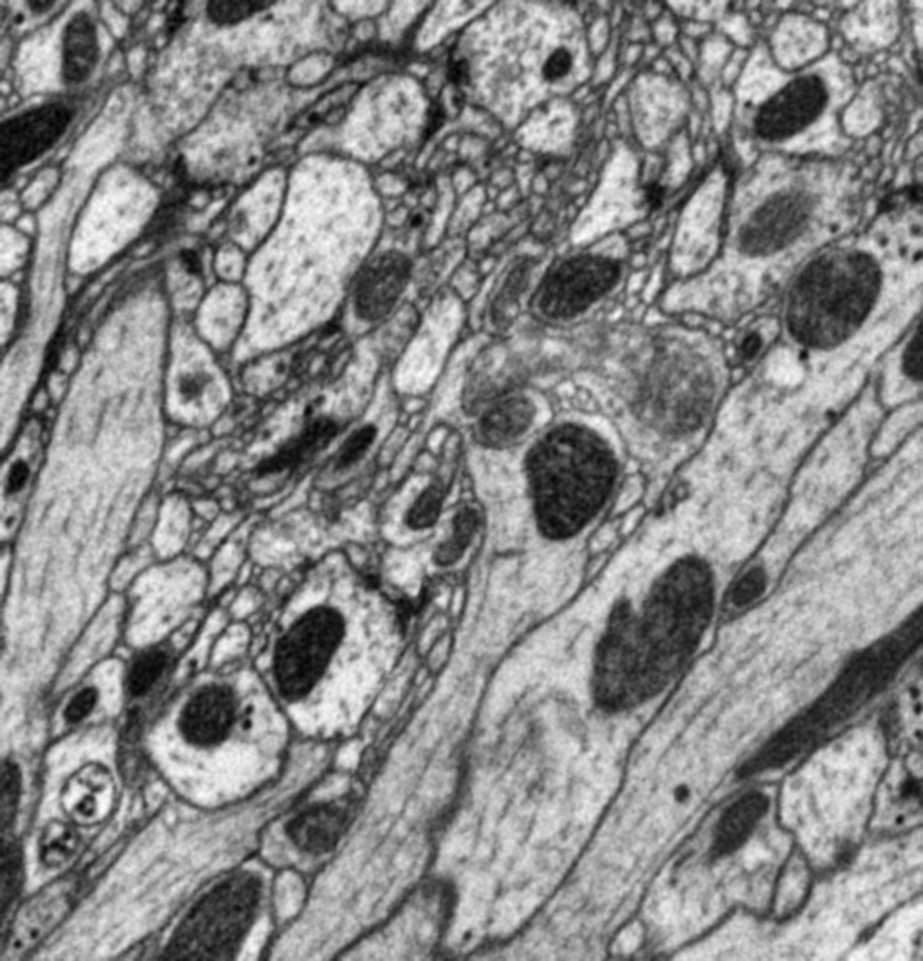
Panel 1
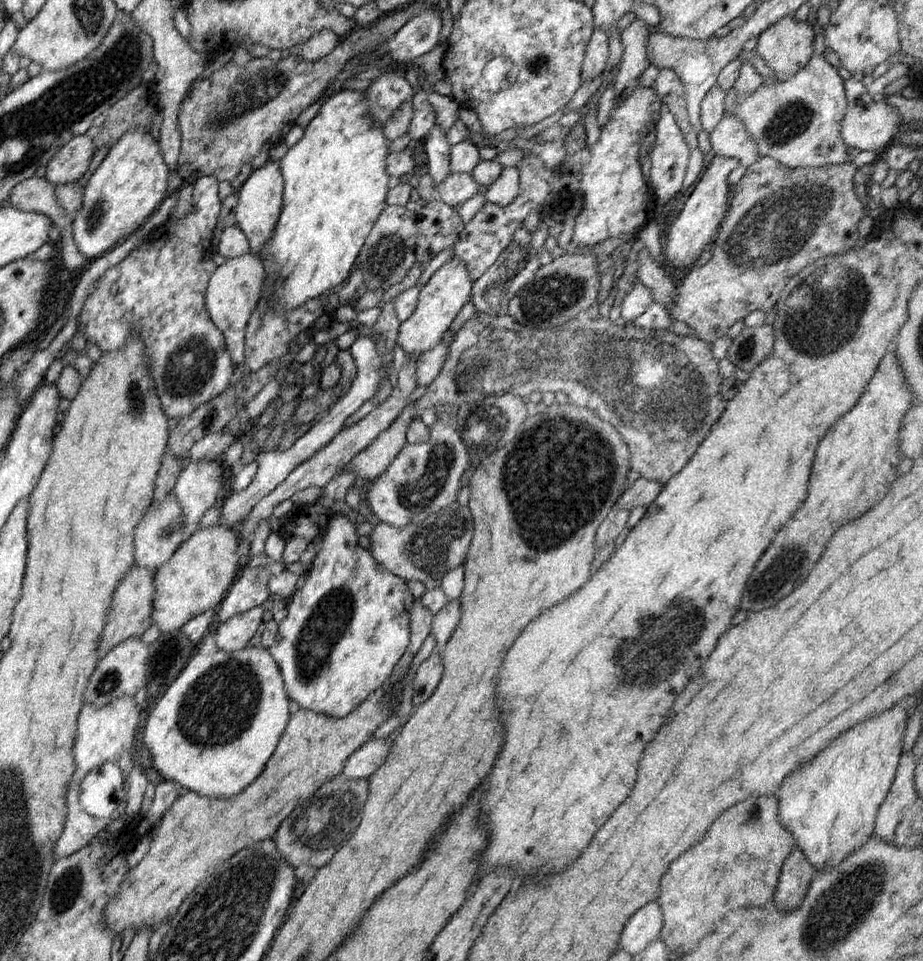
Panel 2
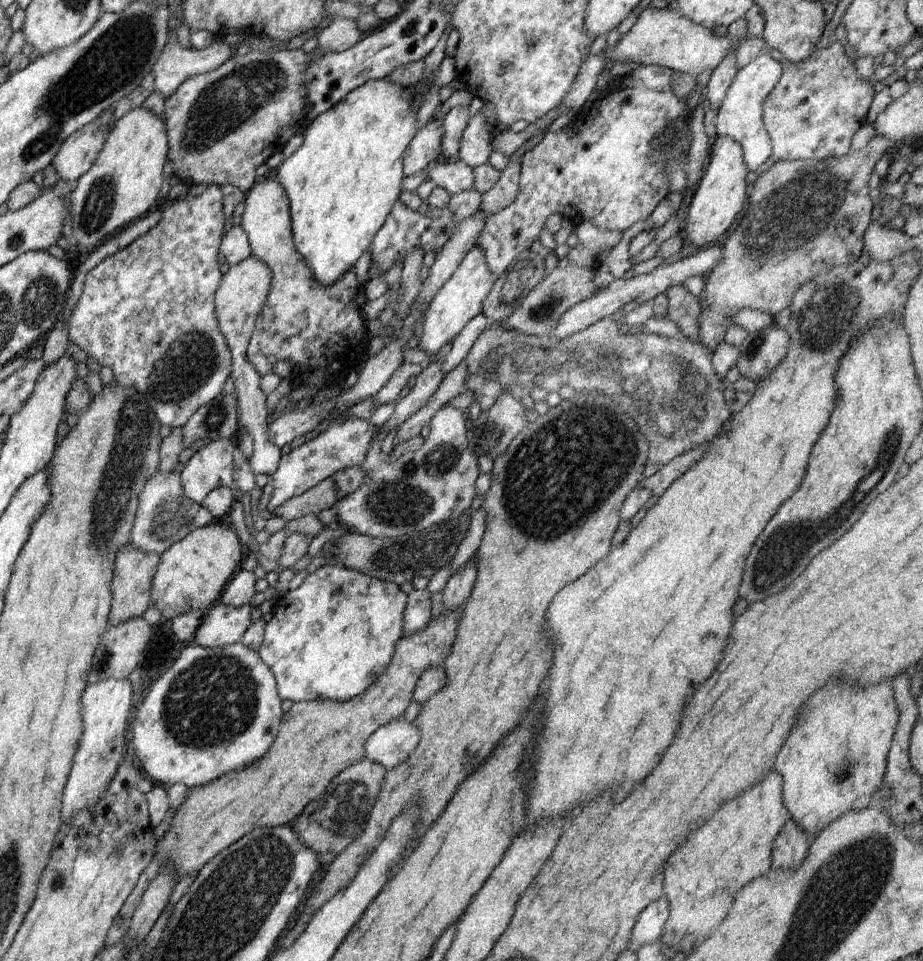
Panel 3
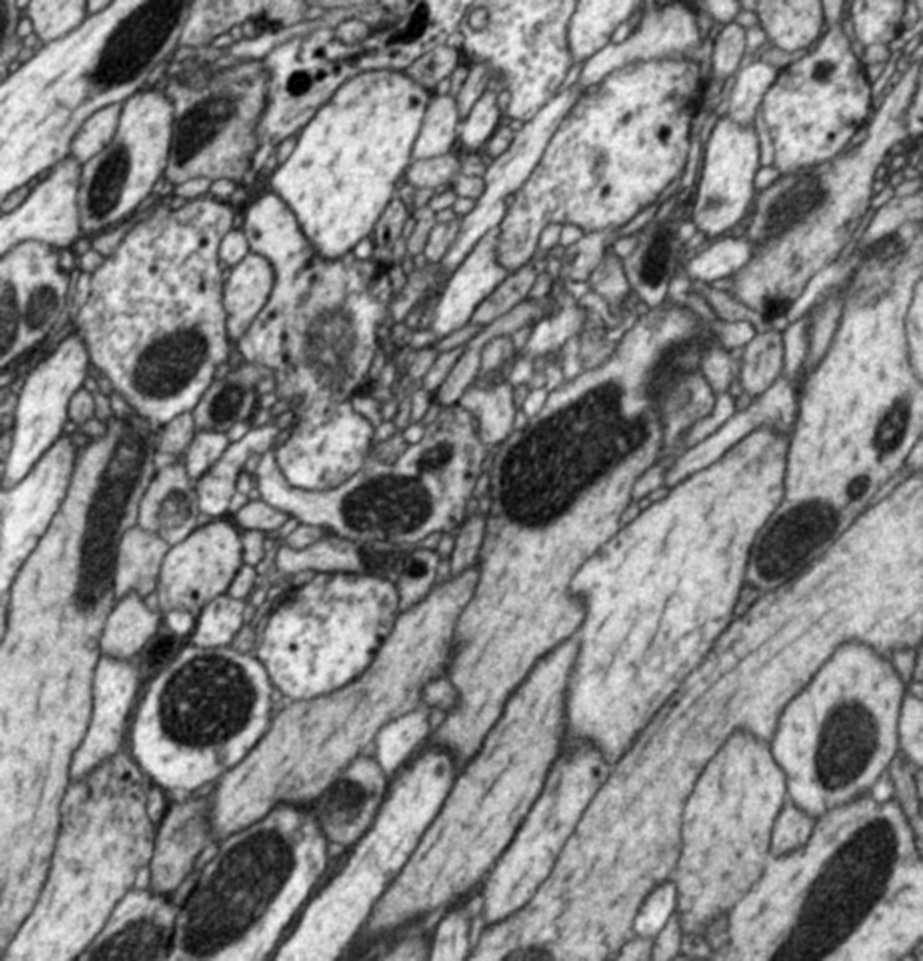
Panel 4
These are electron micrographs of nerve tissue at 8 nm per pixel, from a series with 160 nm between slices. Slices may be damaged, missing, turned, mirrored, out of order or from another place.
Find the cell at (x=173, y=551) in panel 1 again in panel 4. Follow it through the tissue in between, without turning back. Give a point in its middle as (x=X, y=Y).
(x=201, y=455)

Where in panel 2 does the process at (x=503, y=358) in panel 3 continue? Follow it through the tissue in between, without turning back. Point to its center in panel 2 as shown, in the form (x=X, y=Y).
(x=660, y=388)

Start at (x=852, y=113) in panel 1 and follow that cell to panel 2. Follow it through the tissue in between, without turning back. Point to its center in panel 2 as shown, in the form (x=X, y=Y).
(x=869, y=126)

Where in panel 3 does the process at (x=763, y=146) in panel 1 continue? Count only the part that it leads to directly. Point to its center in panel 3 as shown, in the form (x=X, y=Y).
(x=812, y=115)

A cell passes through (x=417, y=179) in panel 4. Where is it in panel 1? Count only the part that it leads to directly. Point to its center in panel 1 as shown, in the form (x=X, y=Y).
(x=468, y=211)

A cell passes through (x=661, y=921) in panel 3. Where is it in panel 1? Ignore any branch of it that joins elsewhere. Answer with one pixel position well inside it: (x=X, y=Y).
(x=631, y=938)

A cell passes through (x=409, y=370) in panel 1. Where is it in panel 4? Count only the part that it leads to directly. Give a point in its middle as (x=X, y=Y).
(x=473, y=281)

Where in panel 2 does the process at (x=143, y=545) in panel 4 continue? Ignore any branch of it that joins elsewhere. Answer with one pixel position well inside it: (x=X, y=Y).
(x=130, y=617)

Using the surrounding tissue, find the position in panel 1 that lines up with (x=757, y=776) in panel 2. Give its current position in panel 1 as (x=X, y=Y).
(x=754, y=759)

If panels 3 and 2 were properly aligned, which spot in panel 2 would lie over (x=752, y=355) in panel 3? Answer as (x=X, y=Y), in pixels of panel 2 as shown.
(x=749, y=351)

